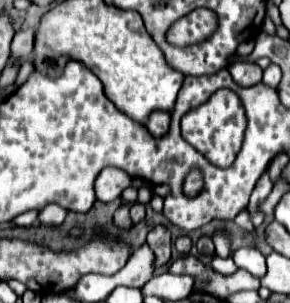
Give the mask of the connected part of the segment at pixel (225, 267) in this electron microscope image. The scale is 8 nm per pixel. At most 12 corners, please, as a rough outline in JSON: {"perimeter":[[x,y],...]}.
{"perimeter":[[212,257],[210,263],[218,273],[230,275],[238,267],[232,257]]}

